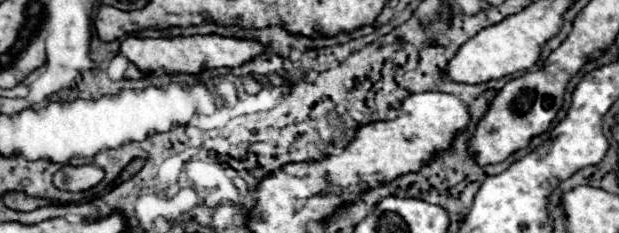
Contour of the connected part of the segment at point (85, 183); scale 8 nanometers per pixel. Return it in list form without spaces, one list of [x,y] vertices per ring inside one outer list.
[[[65,164],[59,172],[55,172],[53,176],[53,184],[59,190],[67,190],[67,192],[83,192],[89,190],[93,186],[97,186],[103,180],[105,172],[93,164],[85,164],[85,166],[71,166]]]

